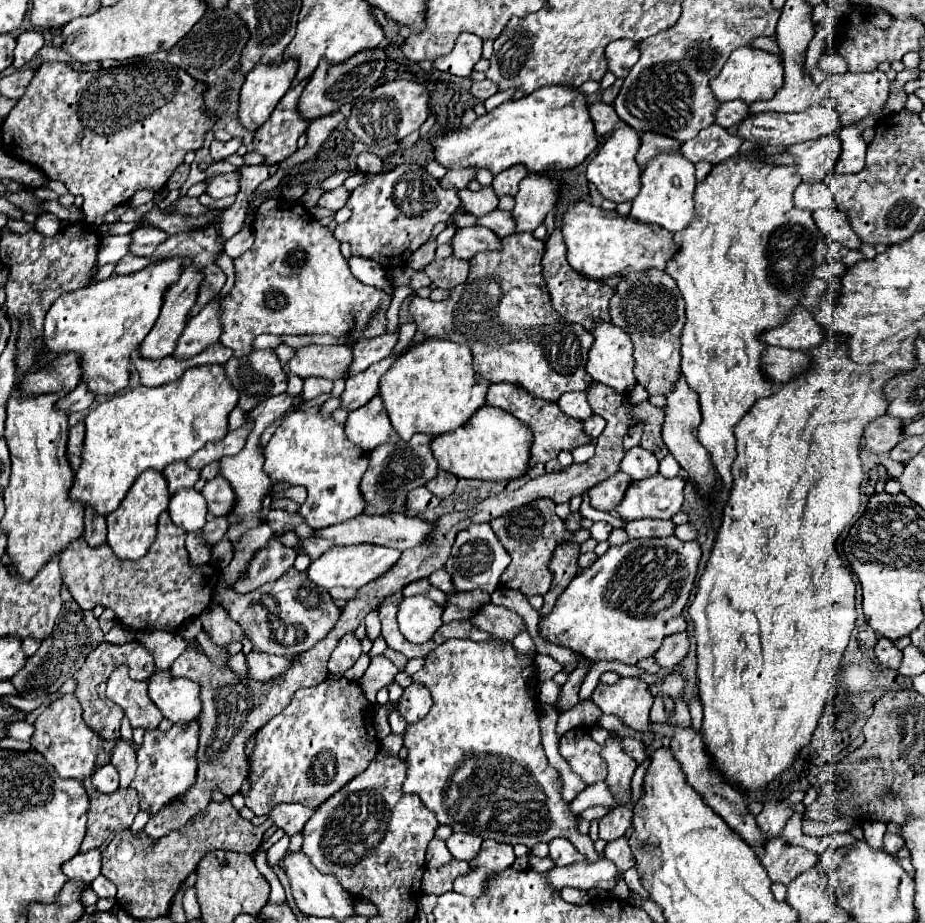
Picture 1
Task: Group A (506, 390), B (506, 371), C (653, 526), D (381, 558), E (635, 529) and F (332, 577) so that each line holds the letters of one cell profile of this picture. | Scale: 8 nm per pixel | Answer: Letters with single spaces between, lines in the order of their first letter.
A
B
C E
D F

